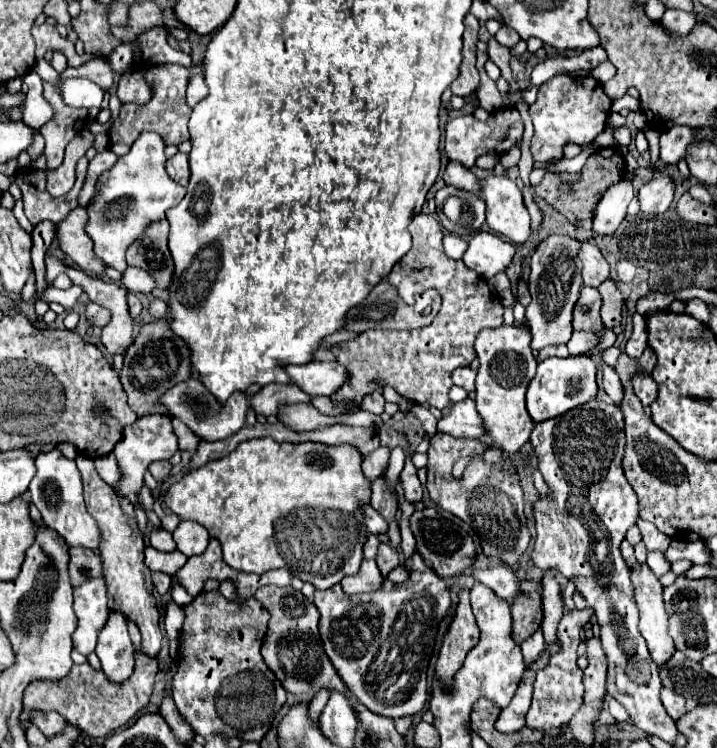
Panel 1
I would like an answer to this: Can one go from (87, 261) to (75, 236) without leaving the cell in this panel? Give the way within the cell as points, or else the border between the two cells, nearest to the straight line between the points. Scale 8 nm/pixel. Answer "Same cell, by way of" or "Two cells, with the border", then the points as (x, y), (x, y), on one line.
Same cell, by way of (75, 249)

